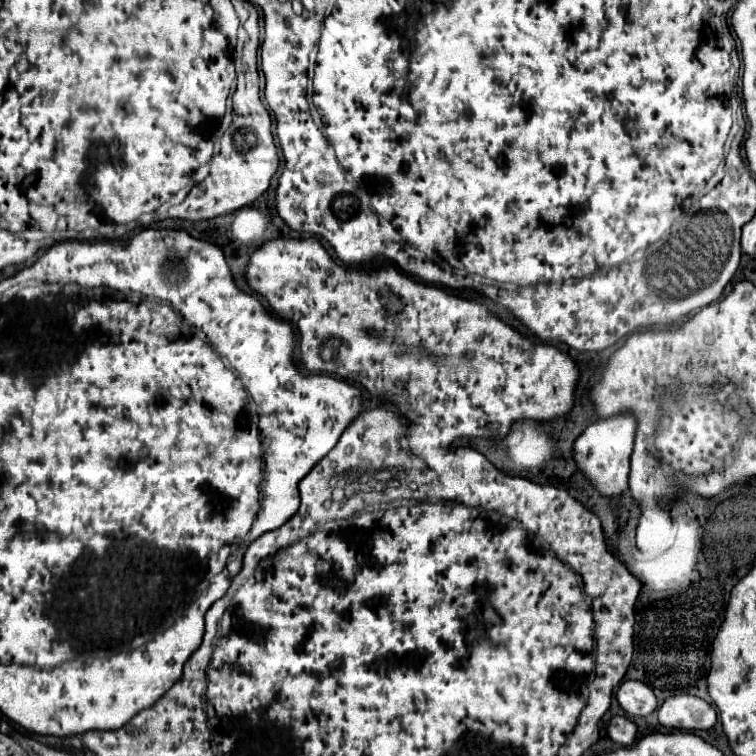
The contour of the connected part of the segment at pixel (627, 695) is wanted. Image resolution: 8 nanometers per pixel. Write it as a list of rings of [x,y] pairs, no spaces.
[[[624,681],[616,691],[616,699],[620,707],[632,717],[646,717],[658,705],[654,691],[642,681]]]

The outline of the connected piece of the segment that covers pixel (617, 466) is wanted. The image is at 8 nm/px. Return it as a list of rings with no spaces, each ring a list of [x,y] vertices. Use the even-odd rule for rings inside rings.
[[[630,415],[610,417],[606,421],[596,421],[584,429],[584,433],[574,441],[572,455],[578,471],[586,477],[590,485],[598,489],[602,497],[618,497],[628,489],[628,471],[630,455],[634,445],[636,421]]]

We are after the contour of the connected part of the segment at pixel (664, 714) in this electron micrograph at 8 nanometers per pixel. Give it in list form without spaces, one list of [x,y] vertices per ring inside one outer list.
[[[674,695],[664,701],[658,709],[660,725],[682,729],[682,731],[698,731],[712,729],[716,723],[716,711],[704,699],[692,695]]]

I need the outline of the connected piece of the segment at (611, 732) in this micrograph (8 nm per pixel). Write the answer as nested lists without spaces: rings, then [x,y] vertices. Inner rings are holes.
[[[616,715],[610,725],[608,725],[608,737],[618,743],[618,745],[632,745],[634,739],[636,739],[636,733],[638,733],[638,727],[632,719],[624,717],[624,715]]]

